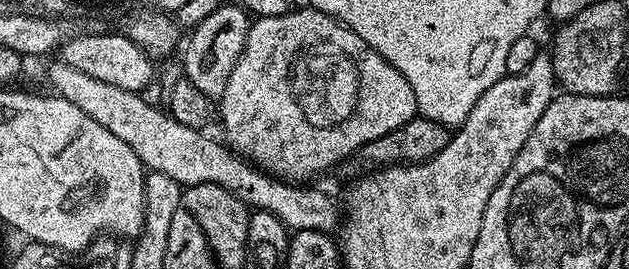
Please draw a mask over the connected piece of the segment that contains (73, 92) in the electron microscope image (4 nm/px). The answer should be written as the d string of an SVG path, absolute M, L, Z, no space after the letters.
M55 61L47 69L46 75L50 78L51 85L54 86L51 88L57 94L61 95L63 99L72 101L72 105L76 105L76 109L88 113L88 117L92 117L92 121L104 125L104 129L108 129L108 133L120 137L120 141L124 141L124 145L128 145L128 149L132 149L132 153L136 153L136 157L140 157L143 168L168 173L168 177L172 177L172 181L181 183L183 188L198 186L201 183L222 186L234 194L240 202L246 204L248 208L254 211L267 211L280 217L282 224L291 232L324 231L330 233L333 232L334 226L336 226L335 228L339 226L340 207L339 204L338 207L334 204L332 196L325 195L324 192L310 187L314 185L295 185L293 182L281 181L273 177L255 167L253 163L239 157L225 142L219 141L217 143L216 140L209 139L205 130L182 125L163 108L162 112L160 108L153 107L148 100L142 99L146 97L143 97L139 92L125 91L116 85L108 85L108 81L96 81L96 77L88 77L88 73L80 73L80 69L72 69L70 65L61 61Z

